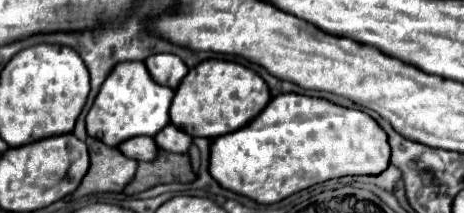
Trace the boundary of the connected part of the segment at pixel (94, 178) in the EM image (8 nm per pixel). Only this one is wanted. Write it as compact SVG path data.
M87 137L87 147L91 155L91 167L79 187L79 197L91 193L121 193L125 185L133 179L137 171L137 161L127 159L119 149L107 147L99 139Z

